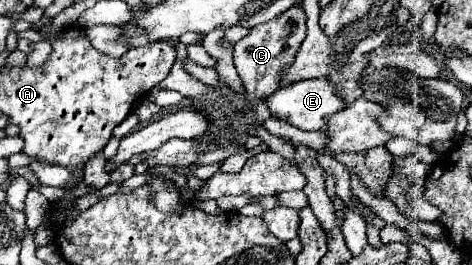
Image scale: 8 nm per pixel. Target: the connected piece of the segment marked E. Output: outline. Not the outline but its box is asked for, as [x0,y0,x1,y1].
[267,79,345,131]

